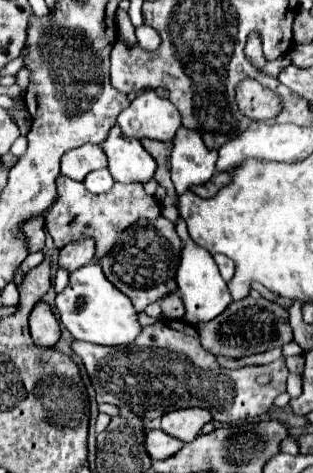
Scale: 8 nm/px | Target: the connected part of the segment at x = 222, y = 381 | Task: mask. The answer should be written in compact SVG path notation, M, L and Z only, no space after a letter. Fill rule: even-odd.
M161 319L147 325L131 345L107 347L73 341L71 349L81 357L87 369L97 393L97 403L113 403L117 407L127 405L133 409L133 413L147 419L161 417L163 413L181 407L205 407L213 413L213 419L221 423L257 417L267 413L273 399L285 391L285 381L289 375L285 359L277 359L269 365L245 365L235 371L219 367L215 357L201 347L197 329L185 321ZM263 373L273 377L265 387L255 383L255 377Z

